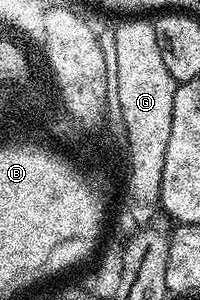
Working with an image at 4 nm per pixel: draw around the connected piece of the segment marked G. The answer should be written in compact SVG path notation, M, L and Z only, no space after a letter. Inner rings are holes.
M124 18L120 28L115 29L117 46L114 62L117 64L119 105L123 107L123 121L127 136L127 177L128 189L124 192L124 208L136 226L151 225L156 215L161 215L160 195L162 194L162 166L166 162L166 142L170 142L170 126L174 118L174 94L176 80L166 70L165 59L159 50L155 26L148 18Z

